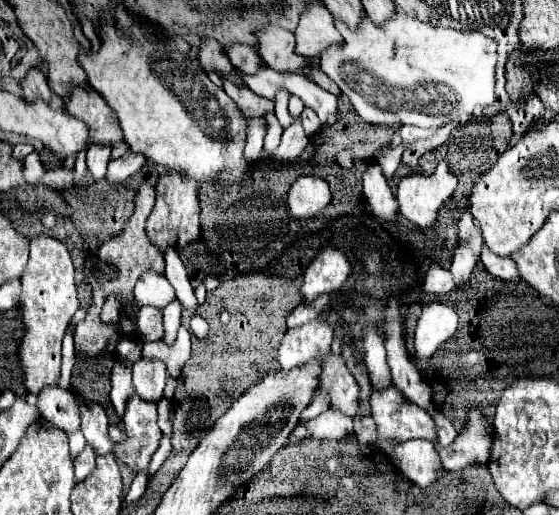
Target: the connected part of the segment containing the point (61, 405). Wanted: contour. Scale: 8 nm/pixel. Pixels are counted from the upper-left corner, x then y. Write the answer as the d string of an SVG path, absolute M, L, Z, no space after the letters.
M47 387L39 393L39 413L53 427L65 431L67 435L79 429L79 403L75 395L61 387Z

